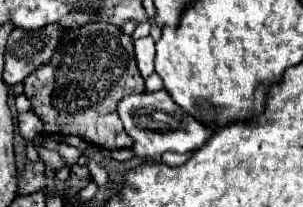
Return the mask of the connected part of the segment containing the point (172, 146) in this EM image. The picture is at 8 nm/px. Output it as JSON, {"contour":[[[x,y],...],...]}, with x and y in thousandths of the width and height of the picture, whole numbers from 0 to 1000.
{"contour":[[[548,435],[409,464],[389,493],[389,551],[416,638],[442,667],[436,734],[462,763],[528,763],[541,734],[647,734],[700,657],[693,618],[667,609],[647,570],[627,570],[627,551],[614,551]]]}

